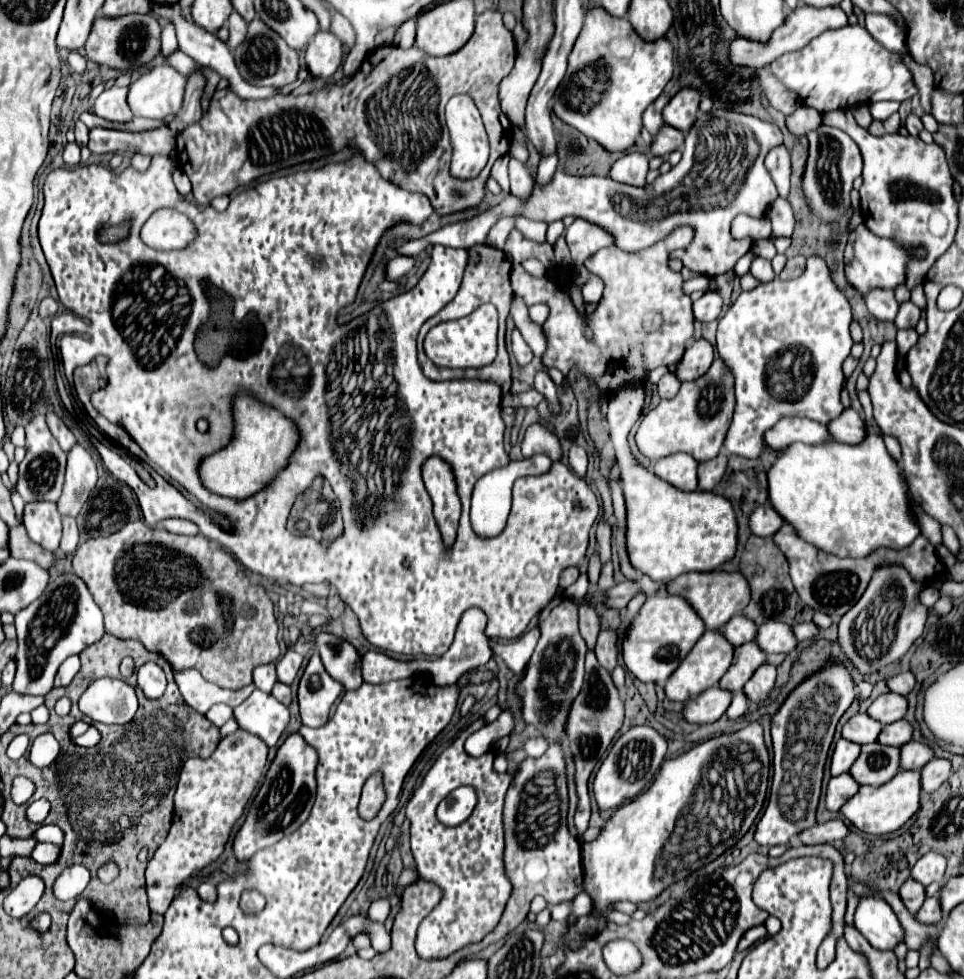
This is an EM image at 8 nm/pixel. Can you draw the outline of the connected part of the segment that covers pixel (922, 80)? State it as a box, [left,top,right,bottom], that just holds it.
[902,53,934,114]

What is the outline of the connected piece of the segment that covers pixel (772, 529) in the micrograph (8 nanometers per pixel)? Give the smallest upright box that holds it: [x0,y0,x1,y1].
[750,505,786,537]

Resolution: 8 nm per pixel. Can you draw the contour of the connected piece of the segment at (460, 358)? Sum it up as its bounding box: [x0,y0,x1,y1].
[426,304,498,369]

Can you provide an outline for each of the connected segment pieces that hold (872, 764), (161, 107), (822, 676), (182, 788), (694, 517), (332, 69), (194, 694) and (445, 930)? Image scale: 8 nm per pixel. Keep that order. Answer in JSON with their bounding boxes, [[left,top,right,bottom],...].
[[850,741,900,787],[128,65,186,119],[754,665,854,845],[146,729,268,913],[606,389,738,583],[306,31,342,79],[174,669,256,713],[406,717,512,959]]

